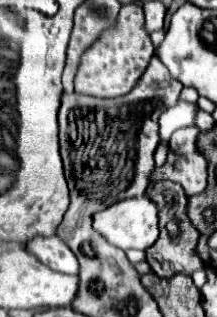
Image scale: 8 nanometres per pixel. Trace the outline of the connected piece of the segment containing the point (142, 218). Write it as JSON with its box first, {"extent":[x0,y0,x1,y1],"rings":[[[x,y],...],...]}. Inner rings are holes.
{"extent":[93,196,159,250],"rings":[[[139,196],[139,198],[129,198],[129,200],[121,200],[101,212],[97,212],[93,216],[93,228],[105,238],[109,240],[113,246],[121,248],[121,250],[147,250],[149,246],[155,244],[157,236],[159,236],[159,228],[157,228],[157,208],[155,204],[147,198],[147,196]]]}

